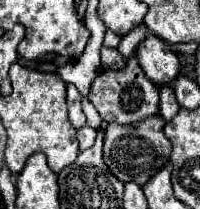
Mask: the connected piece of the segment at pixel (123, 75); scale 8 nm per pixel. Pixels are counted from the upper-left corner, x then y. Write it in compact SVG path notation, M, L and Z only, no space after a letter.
M131 56L125 68L121 70L111 70L111 68L99 70L97 78L91 84L89 100L91 104L95 102L95 110L99 112L101 120L105 122L133 124L133 122L141 122L149 116L159 114L159 88L147 80L137 56Z

